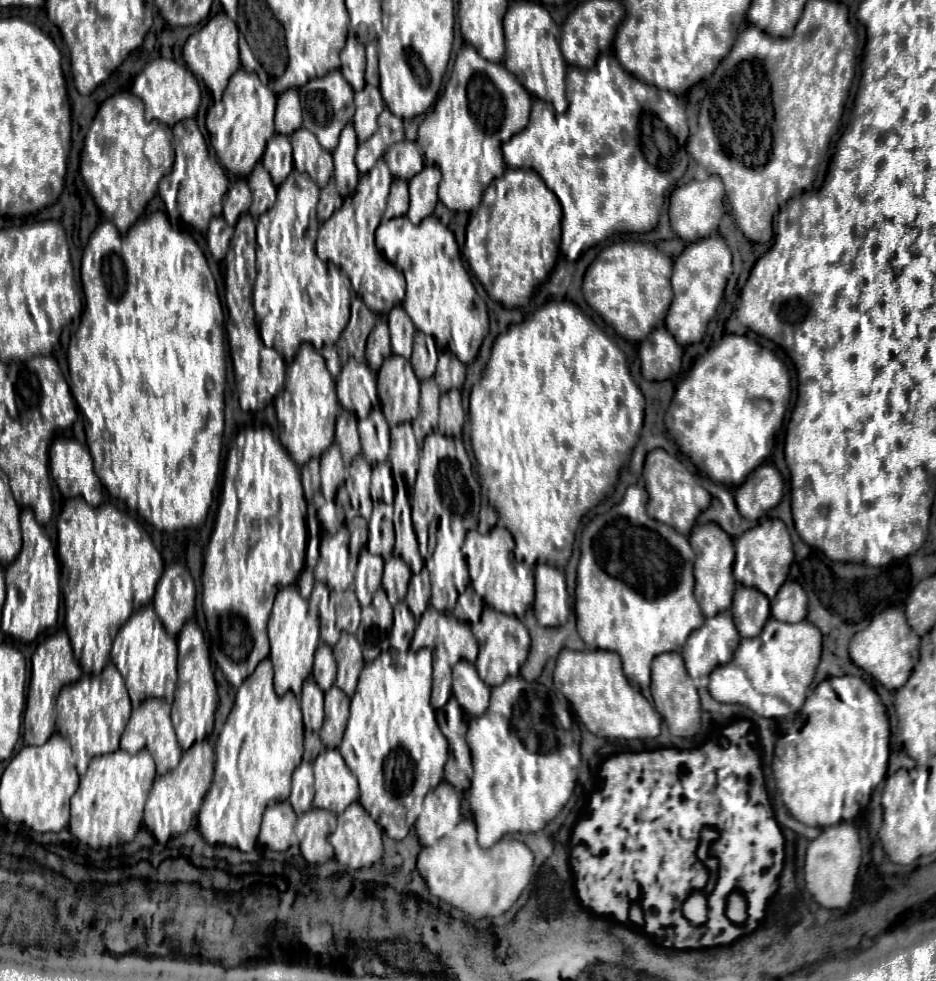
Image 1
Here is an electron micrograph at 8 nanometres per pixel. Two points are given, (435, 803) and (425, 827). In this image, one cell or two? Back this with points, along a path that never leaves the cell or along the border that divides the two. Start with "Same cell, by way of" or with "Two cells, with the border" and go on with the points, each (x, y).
Same cell, by way of (430, 813), (430, 825)

